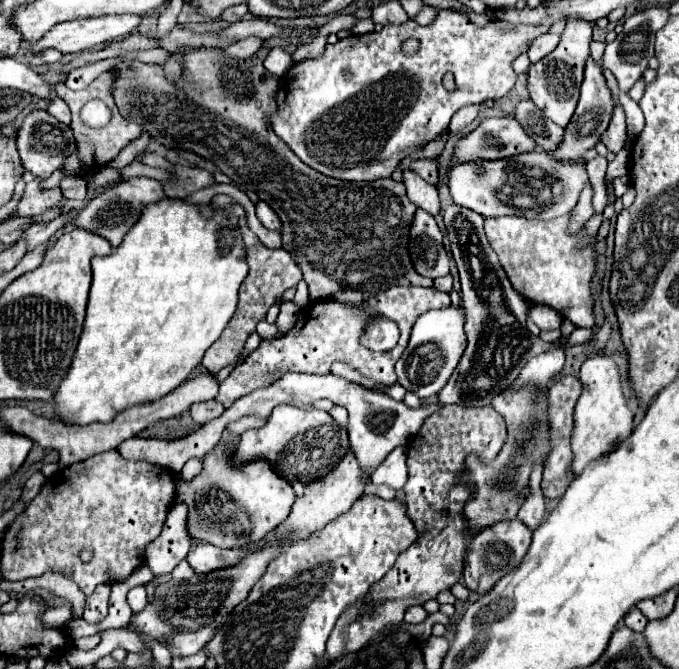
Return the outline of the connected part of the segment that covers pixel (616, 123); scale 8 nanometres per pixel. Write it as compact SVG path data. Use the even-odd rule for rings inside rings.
M616 102L614 108L614 116L612 122L608 126L608 130L602 134L602 144L610 150L610 152L620 152L626 144L626 122L624 122L624 110L620 108L620 104Z

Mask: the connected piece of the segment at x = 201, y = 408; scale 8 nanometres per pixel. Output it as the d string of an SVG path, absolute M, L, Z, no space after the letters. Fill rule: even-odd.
M208 400L208 402L198 402L190 408L190 414L195 422L210 422L214 418L218 418L220 414L224 412L224 406L214 400Z

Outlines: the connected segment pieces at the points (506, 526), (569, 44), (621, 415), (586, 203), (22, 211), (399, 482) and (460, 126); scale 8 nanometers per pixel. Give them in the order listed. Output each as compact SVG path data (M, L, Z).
M516 518L498 522L490 528L484 528L480 534L476 534L470 540L464 556L464 584L468 586L468 590L486 594L500 578L504 578L522 562L524 554L530 548L530 540L532 540L532 530Z
M570 20L562 32L560 44L548 56L544 56L536 64L532 64L528 70L528 92L530 92L532 102L544 112L546 118L550 118L552 122L556 122L562 128L568 126L568 122L574 114L574 108L578 104L582 72L584 72L584 64L590 56L592 28L594 28L592 22Z
M596 354L588 358L578 380L582 382L582 394L574 408L574 430L572 430L572 466L570 472L578 476L588 462L608 454L612 448L622 444L632 434L632 412L626 406L626 398L620 386L620 374L610 356Z
M586 186L578 206L572 212L572 218L568 224L568 234L572 234L572 236L578 234L580 228L590 220L590 216L592 216L592 186Z
M34 178L26 184L26 196L20 200L20 206L14 216L40 216L46 208L62 200L60 188L40 190L40 178Z
M398 446L394 448L386 460L380 464L380 468L376 468L376 472L372 474L372 482L374 484L388 484L396 490L400 490L406 484L408 478L408 470L406 470L406 448Z
M474 104L474 106L464 106L462 110L458 110L458 112L452 116L452 122L450 122L450 134L462 134L464 128L476 120L478 110L480 110L478 104Z

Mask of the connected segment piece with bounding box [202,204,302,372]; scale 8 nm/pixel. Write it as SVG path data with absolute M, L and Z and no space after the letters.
M234 204L234 206L226 206L226 212L232 212L234 216L240 218L240 230L242 230L242 236L244 236L244 244L246 244L246 260L248 260L248 266L250 266L250 272L246 276L246 280L242 282L240 286L240 300L238 300L238 308L232 316L232 320L228 322L228 326L224 328L222 336L206 350L204 354L204 360L202 360L202 366L208 370L208 372L220 372L224 366L228 366L232 360L236 360L236 356L240 354L240 350L244 348L248 336L252 332L256 332L256 324L260 320L266 318L266 312L268 308L276 302L278 296L282 296L286 290L294 288L300 280L302 280L302 272L300 268L294 264L292 256L280 248L280 250L270 250L266 248L256 236L254 232L248 228L246 224L246 212L240 204Z

